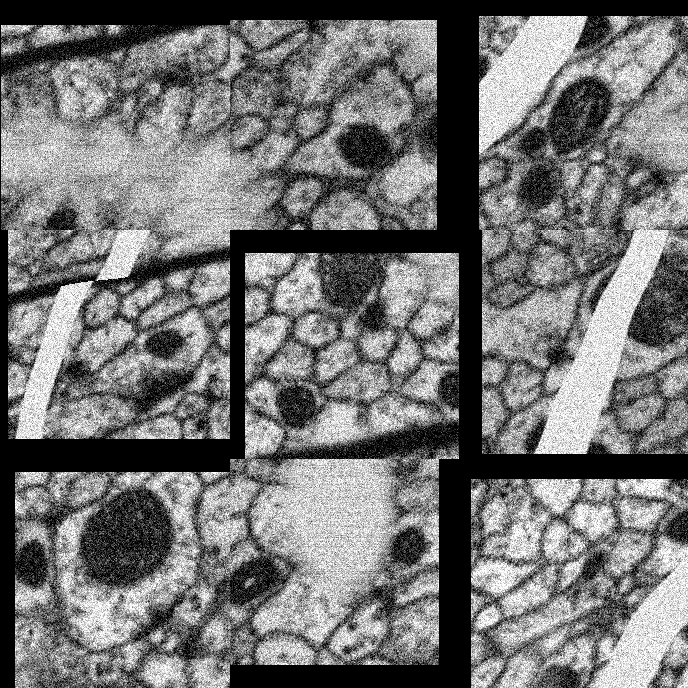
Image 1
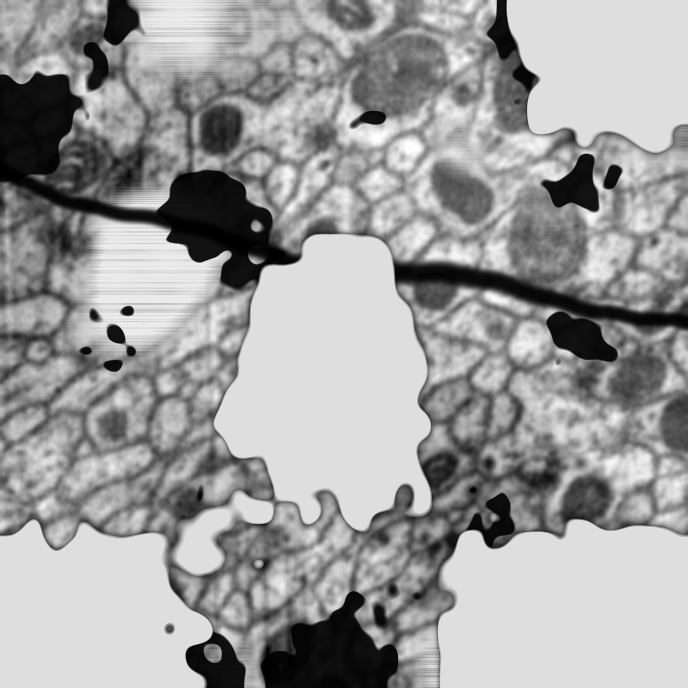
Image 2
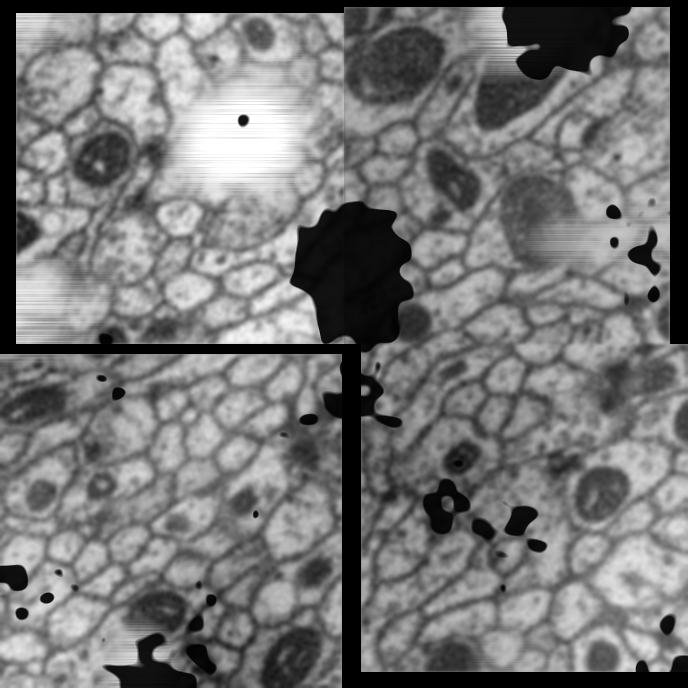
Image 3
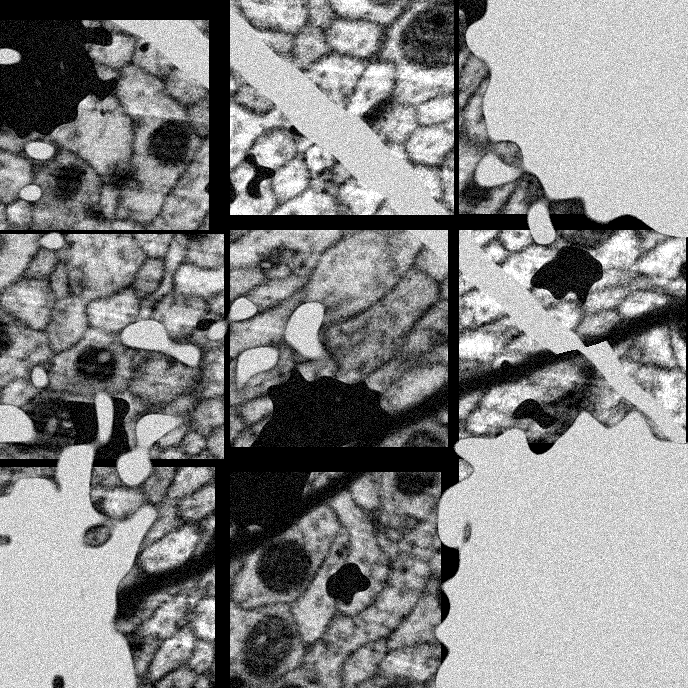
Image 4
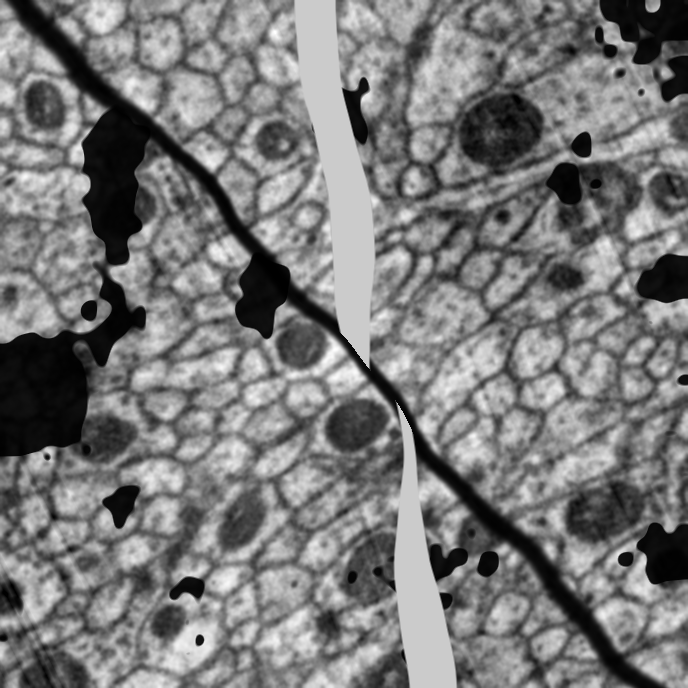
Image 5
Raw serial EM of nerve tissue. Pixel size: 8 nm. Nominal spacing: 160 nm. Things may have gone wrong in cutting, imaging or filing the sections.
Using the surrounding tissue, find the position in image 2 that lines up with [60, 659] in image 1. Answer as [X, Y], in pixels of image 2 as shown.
[476, 183]

